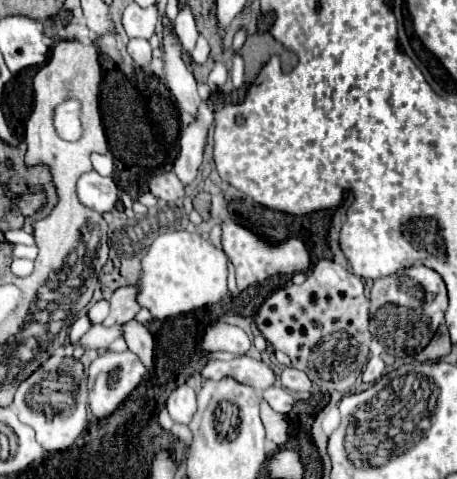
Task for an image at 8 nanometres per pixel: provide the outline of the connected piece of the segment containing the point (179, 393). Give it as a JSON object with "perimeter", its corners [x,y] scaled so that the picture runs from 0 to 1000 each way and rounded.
{"perimeter":[[[392,804],[365,833],[365,858],[383,883],[414,887],[427,854],[427,816],[414,804]]]}

